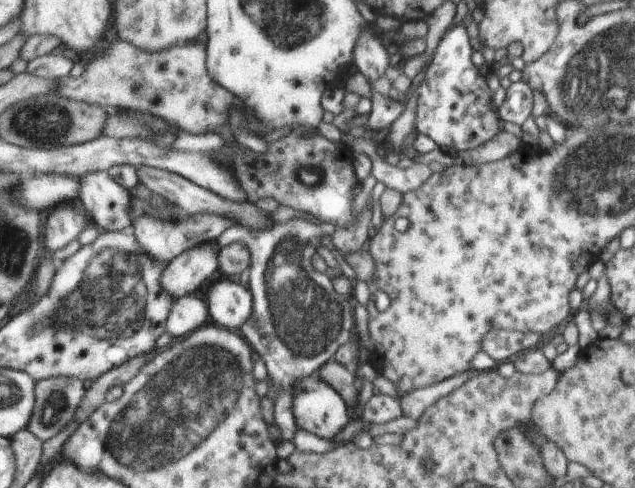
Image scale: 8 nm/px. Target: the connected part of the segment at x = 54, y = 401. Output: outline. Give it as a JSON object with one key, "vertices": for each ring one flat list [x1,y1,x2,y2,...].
{"vertices":[[56,376,36,382,36,409,27,427,45,442,70,425,87,392,85,381]]}

